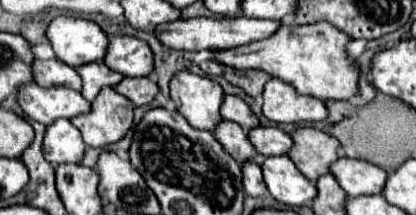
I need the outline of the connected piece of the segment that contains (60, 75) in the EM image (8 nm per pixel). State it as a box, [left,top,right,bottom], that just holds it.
[34,60,82,90]

